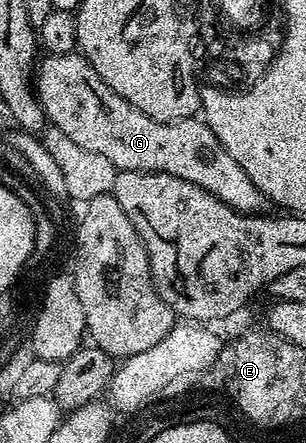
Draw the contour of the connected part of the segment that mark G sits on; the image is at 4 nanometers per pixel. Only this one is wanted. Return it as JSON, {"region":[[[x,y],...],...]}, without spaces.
{"region":[[[79,52],[48,56],[39,63],[34,74],[36,97],[39,98],[44,117],[57,126],[78,148],[106,156],[117,171],[149,170],[155,174],[178,176],[190,180],[206,192],[218,196],[239,214],[263,215],[269,209],[268,197],[242,172],[242,164],[222,148],[218,136],[199,117],[159,122],[131,106]]]}

